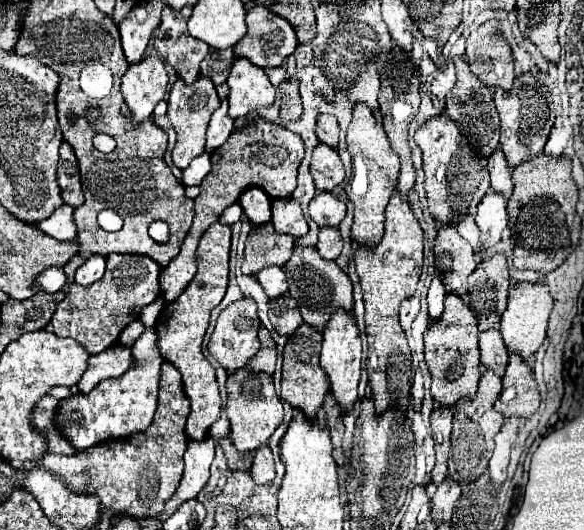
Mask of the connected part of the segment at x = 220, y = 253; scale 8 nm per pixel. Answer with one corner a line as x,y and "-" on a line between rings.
215,222
201,238
197,248
199,270
195,278
189,282
185,292
177,298
177,302
165,306
159,314
157,330
159,330
159,350
167,362
171,362
183,374
183,388
191,402
191,414
187,418
185,434
193,440
203,440
209,428
221,416
221,396
215,380
215,368
205,360
201,352
201,342
205,330
209,326
211,310
223,300
227,290
227,274
229,274
229,246
231,246
231,226

